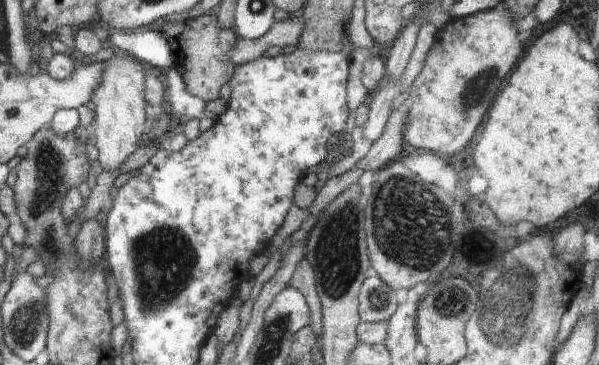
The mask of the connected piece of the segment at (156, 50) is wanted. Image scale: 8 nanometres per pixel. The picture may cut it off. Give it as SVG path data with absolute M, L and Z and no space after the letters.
M108 29L109 45L131 54L137 60L143 57L156 66L157 69L169 69L174 63L173 53L168 44L158 36L146 35L142 37L140 30L131 31Z

